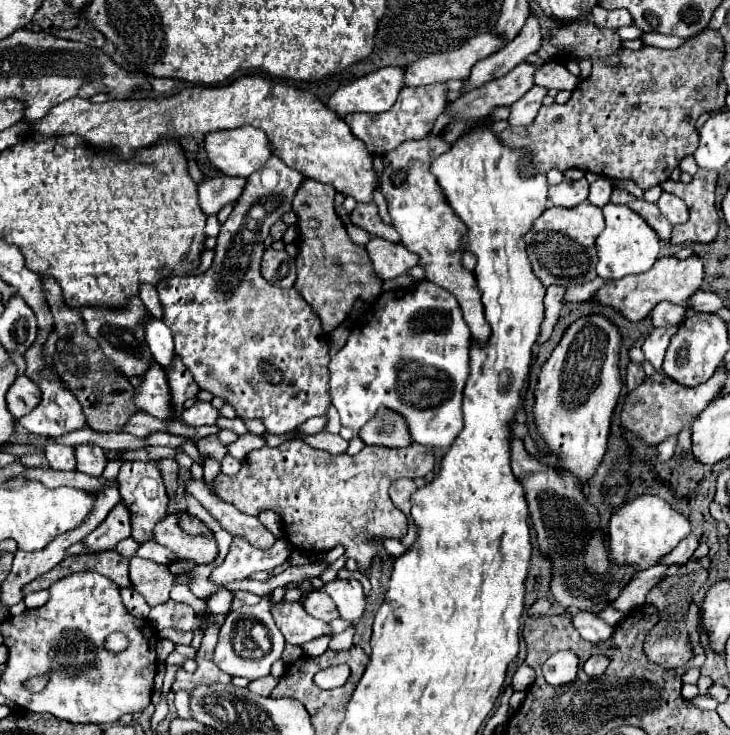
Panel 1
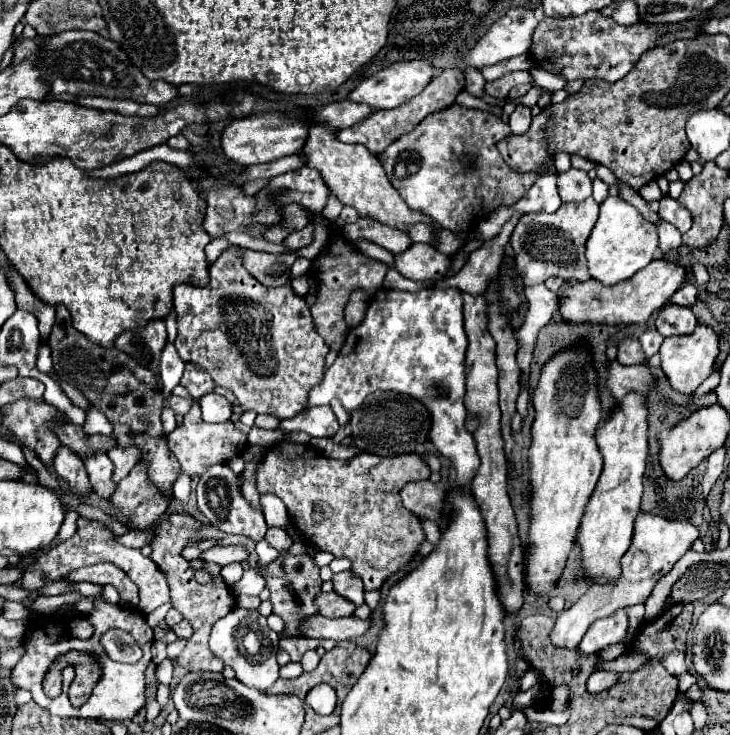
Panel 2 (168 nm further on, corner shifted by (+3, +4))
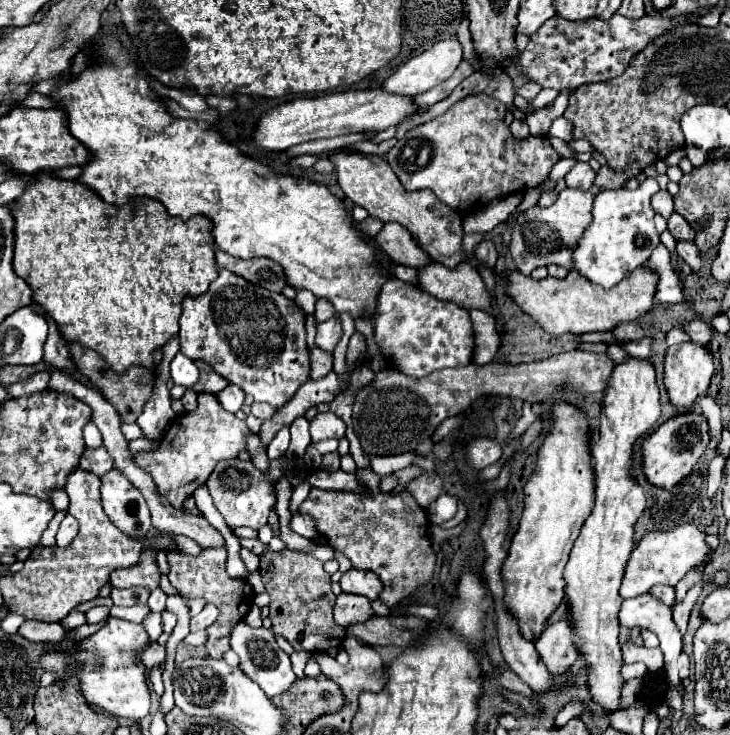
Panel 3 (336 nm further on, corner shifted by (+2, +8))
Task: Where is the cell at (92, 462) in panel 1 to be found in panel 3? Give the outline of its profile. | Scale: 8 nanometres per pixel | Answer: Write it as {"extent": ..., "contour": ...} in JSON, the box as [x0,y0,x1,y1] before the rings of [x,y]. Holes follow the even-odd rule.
{"extent":[101,468,151,538],"contour":[[[117,468],[105,474],[101,482],[103,508],[109,520],[129,538],[145,536],[151,528],[151,514],[141,492],[133,490],[133,484]]]}

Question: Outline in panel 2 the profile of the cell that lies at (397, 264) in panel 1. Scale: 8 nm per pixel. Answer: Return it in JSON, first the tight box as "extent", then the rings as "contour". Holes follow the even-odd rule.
{"extent":[394,244,450,280],"contour":[[[412,244],[406,252],[394,256],[394,270],[410,280],[440,280],[450,266],[450,258],[430,244]]]}

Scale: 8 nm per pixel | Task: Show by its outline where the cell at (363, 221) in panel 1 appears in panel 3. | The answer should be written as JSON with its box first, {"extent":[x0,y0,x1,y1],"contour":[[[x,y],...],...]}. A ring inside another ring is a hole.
{"extent":[375,224,431,268],"contour":[[[385,224],[383,230],[375,236],[375,242],[395,264],[421,268],[431,262],[429,254],[415,242],[409,230],[401,224]]]}

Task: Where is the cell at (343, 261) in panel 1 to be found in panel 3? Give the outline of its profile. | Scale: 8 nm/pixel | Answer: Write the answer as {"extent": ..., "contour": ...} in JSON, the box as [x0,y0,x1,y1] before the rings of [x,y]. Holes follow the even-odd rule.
{"extent":[315,316,343,352],"contour":[[[333,316],[327,322],[323,322],[323,324],[317,326],[315,344],[317,344],[317,348],[321,348],[325,352],[333,352],[333,348],[337,346],[341,334],[343,334],[341,332],[341,320],[337,316]]]}

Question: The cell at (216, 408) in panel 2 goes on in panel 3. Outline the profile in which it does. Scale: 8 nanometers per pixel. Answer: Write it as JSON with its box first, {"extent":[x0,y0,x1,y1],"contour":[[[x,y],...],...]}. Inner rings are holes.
{"extent":[217,384,245,412],"contour":[[[229,384],[225,390],[221,390],[217,394],[217,400],[221,402],[221,406],[227,410],[227,412],[237,412],[245,400],[245,392],[235,386],[235,384]]]}

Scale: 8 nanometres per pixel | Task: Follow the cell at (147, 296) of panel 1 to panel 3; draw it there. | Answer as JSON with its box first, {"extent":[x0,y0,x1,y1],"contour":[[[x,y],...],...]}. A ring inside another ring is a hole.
{"extent":[137,336,179,440],"contour":[[[177,336],[171,338],[165,346],[163,346],[163,358],[161,358],[161,368],[157,368],[157,378],[155,378],[155,388],[151,398],[147,400],[141,416],[137,418],[137,424],[145,430],[145,436],[151,440],[161,440],[165,436],[165,430],[169,428],[169,424],[173,422],[173,418],[177,416],[171,410],[171,400],[169,400],[169,364],[175,358],[175,354],[179,352],[179,340]]]}

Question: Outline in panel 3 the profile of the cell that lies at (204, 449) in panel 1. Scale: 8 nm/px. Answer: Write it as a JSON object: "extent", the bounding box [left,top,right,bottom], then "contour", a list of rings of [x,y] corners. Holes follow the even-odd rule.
{"extent":[137,392,249,506],"contour":[[[199,392],[199,408],[177,416],[167,430],[167,436],[161,440],[161,448],[157,452],[139,452],[137,464],[153,474],[159,490],[167,490],[165,496],[173,502],[173,506],[183,506],[185,498],[207,482],[217,460],[235,458],[239,450],[245,450],[247,430],[249,428],[243,420],[221,408],[217,396]]]}

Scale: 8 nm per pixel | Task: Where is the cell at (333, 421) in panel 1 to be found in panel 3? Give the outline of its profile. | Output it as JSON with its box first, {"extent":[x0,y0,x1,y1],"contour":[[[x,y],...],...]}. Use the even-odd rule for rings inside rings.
{"extent":[311,412,345,442],"contour":[[[319,412],[313,420],[311,420],[311,440],[319,442],[319,440],[327,440],[327,438],[337,438],[341,440],[345,436],[345,422],[335,416],[333,412]]]}

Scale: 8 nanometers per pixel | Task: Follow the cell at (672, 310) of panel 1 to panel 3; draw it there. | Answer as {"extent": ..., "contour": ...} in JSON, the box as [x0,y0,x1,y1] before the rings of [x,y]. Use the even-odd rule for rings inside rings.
{"extent":[677,320,713,348],"contour":[[[685,320],[685,322],[677,324],[677,326],[683,326],[683,328],[689,332],[689,336],[691,336],[693,342],[697,342],[697,344],[701,344],[701,346],[705,346],[705,348],[711,346],[713,330],[711,330],[709,324],[701,322],[701,320]]]}

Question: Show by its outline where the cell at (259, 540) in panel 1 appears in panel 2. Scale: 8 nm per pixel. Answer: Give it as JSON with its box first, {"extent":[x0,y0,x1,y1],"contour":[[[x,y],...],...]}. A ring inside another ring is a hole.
{"extent":[266,528,292,552],"contour":[[[268,528],[268,532],[266,532],[266,542],[272,546],[272,548],[276,548],[278,552],[286,552],[288,550],[288,546],[292,544],[292,538],[290,538],[290,534],[286,532],[286,528]]]}

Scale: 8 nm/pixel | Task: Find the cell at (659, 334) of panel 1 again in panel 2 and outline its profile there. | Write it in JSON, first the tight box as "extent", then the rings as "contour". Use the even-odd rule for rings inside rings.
{"extent":[638,330,664,358],"contour":[[[646,330],[638,340],[640,340],[640,344],[642,344],[642,348],[644,348],[646,356],[650,358],[650,356],[658,354],[660,344],[662,344],[662,340],[664,340],[664,336],[662,336],[658,330]]]}

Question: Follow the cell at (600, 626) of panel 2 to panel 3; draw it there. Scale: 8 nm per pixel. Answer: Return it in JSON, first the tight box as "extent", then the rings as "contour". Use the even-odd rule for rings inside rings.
{"extent":[619,594,681,678],"contour":[[[651,594],[623,600],[619,620],[627,628],[645,628],[659,636],[665,654],[667,678],[677,678],[677,658],[681,654],[681,634],[671,618],[671,608]]]}

